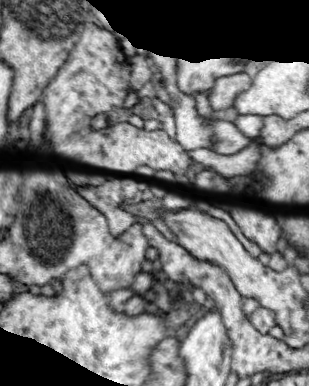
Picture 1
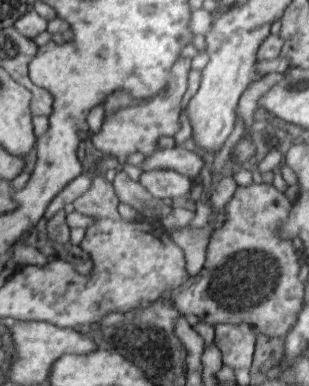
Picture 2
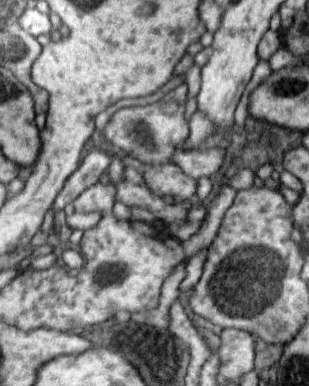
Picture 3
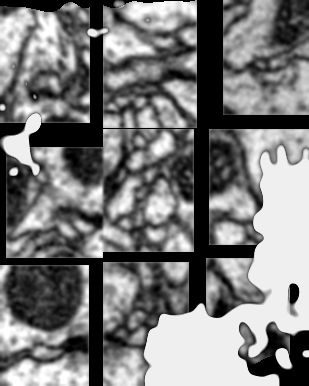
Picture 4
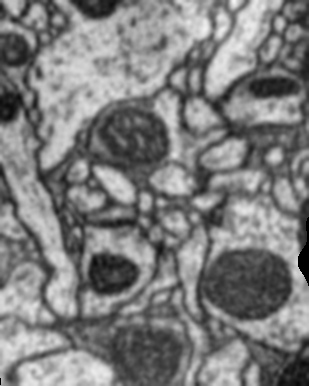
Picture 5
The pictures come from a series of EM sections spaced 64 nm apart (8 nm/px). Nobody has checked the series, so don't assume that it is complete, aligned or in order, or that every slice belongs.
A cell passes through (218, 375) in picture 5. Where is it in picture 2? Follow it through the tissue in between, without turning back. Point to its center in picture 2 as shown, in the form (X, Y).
(237, 342)

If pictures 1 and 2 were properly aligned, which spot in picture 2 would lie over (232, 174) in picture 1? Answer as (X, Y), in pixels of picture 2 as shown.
(92, 122)

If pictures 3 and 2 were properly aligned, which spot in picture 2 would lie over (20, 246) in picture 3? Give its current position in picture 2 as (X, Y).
(19, 244)

